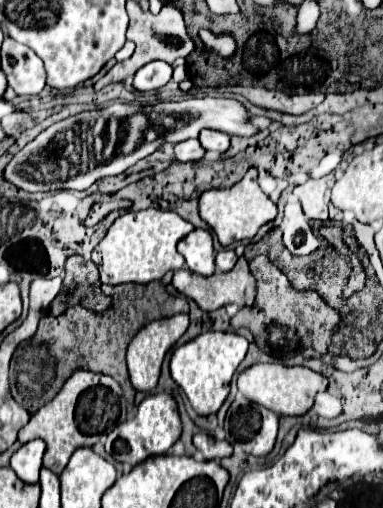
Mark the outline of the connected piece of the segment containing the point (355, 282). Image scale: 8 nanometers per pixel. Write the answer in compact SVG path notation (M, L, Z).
M352 256L352 272L350 272L350 278L346 282L346 288L344 288L344 294L354 294L356 290L360 290L366 282L366 274L362 270L362 264L356 256Z

